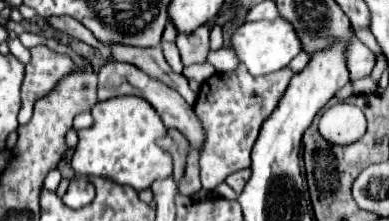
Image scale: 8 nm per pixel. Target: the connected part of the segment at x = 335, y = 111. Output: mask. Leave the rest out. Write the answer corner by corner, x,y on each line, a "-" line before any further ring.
339,102
329,108
319,120
319,132
329,142
329,146
351,144
365,134
367,121
361,108

